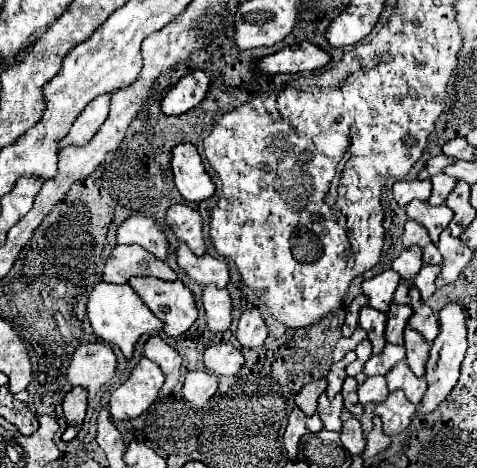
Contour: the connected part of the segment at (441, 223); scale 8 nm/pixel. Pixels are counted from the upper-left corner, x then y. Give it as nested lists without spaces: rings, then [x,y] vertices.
[[[412,200],[406,206],[406,214],[410,216],[410,220],[416,220],[418,224],[422,224],[430,232],[430,238],[434,244],[438,242],[442,230],[448,228],[448,224],[454,216],[454,212],[446,204],[430,206],[428,202],[420,202],[420,200]]]

